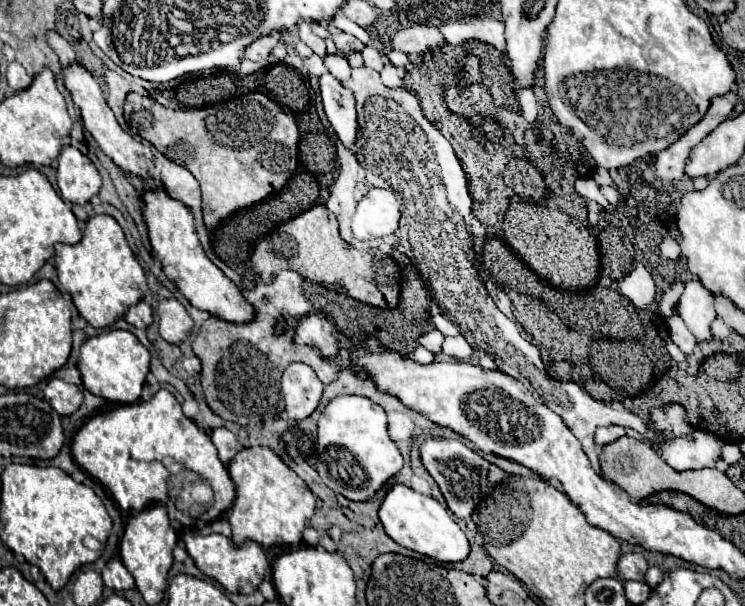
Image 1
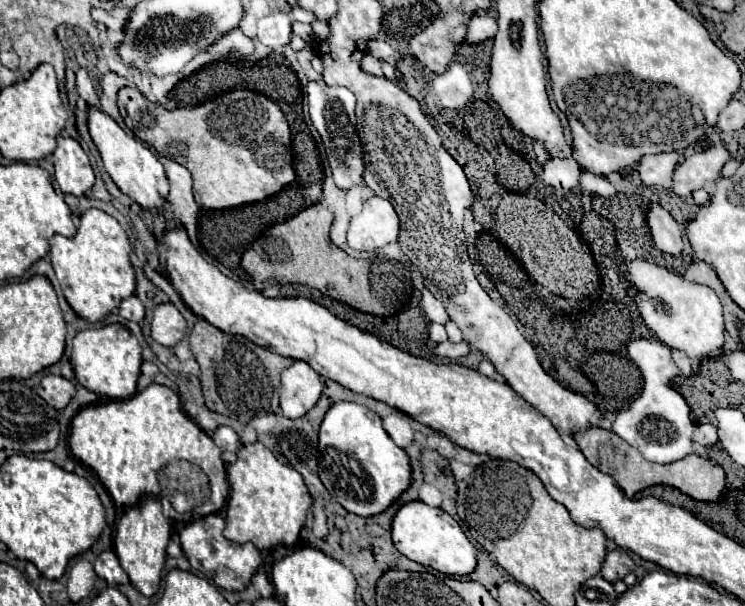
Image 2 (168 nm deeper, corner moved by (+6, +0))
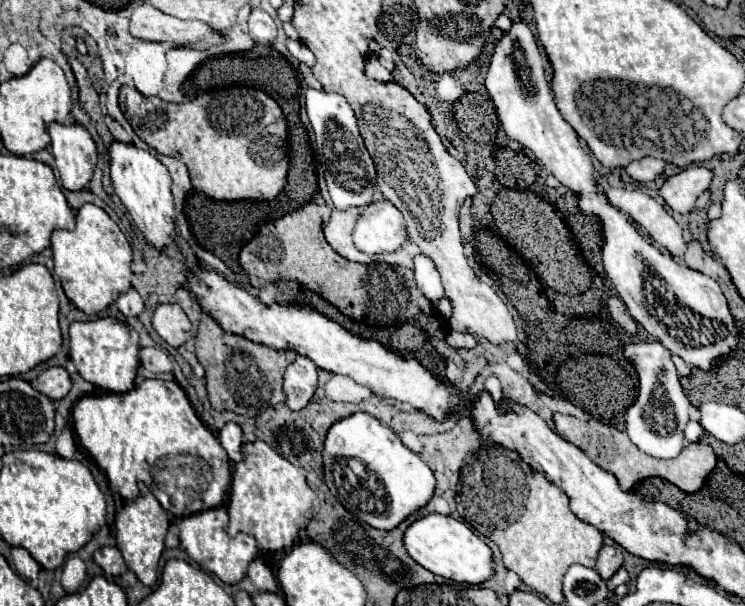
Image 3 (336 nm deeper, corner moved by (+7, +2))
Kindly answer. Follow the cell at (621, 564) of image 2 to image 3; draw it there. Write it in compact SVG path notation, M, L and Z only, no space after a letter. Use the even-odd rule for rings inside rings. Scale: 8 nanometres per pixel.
M604 545L598 553L598 559L596 559L596 571L598 575L608 581L618 569L622 567L622 551L618 547L608 547Z

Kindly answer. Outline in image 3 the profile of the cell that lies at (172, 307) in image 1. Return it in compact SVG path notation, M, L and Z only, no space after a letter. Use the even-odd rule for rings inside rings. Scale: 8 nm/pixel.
M176 303L158 305L152 315L152 327L172 347L184 345L190 337L190 331L192 331L190 319L182 311L182 307Z

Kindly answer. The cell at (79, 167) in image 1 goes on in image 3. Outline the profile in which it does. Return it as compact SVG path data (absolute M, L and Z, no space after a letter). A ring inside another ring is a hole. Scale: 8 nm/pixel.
M50 123L48 133L52 137L50 151L56 159L62 185L70 191L84 189L92 179L94 167L98 163L96 143L92 135L80 123Z

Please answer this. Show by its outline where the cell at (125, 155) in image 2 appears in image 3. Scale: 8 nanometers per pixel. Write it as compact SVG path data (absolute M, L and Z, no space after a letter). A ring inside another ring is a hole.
M116 141L110 147L110 157L112 157L110 177L112 177L112 187L114 187L116 195L120 197L122 205L128 209L136 227L146 237L148 245L162 251L164 247L168 247L172 243L172 235L175 230L172 179L168 169L148 151L138 149L134 145L128 147L128 145L122 145Z

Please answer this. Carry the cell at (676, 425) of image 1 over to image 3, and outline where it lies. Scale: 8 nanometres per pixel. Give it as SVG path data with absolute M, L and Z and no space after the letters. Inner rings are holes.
M632 343L626 345L624 357L636 367L640 377L638 399L626 413L626 431L632 443L658 459L674 459L684 447L684 427L692 415L692 403L682 391L680 377L670 359L670 351L658 343Z

